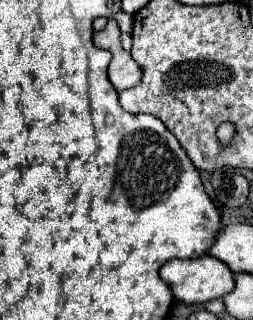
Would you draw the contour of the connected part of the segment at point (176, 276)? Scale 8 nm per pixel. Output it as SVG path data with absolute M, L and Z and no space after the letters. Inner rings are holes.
M205 254L201 258L193 258L193 260L169 260L161 270L159 276L167 282L167 286L171 288L173 296L185 304L207 304L211 300L217 298L225 298L233 288L235 288L235 278L233 272L217 258Z

